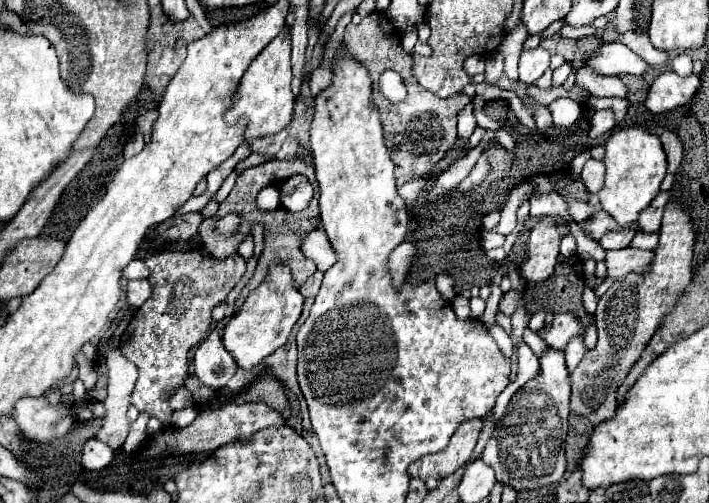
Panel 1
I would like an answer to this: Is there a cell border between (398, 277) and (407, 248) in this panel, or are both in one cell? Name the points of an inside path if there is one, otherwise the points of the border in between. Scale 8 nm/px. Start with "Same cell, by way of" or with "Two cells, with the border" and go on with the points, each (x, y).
Same cell, by way of (401, 263)

